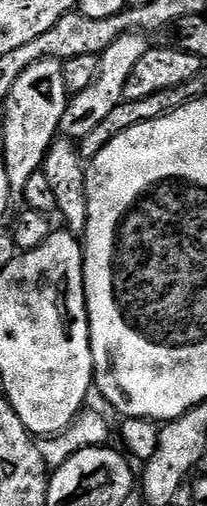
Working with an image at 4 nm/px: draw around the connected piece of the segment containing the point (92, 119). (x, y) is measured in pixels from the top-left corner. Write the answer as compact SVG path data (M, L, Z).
M124 34L115 40L100 54L101 63L95 80L83 92L72 95L67 104L67 112L63 112L60 137L70 140L80 140L89 135L121 102L125 101L123 88L127 88L127 76L139 64L140 58L151 49L151 42L144 34Z

